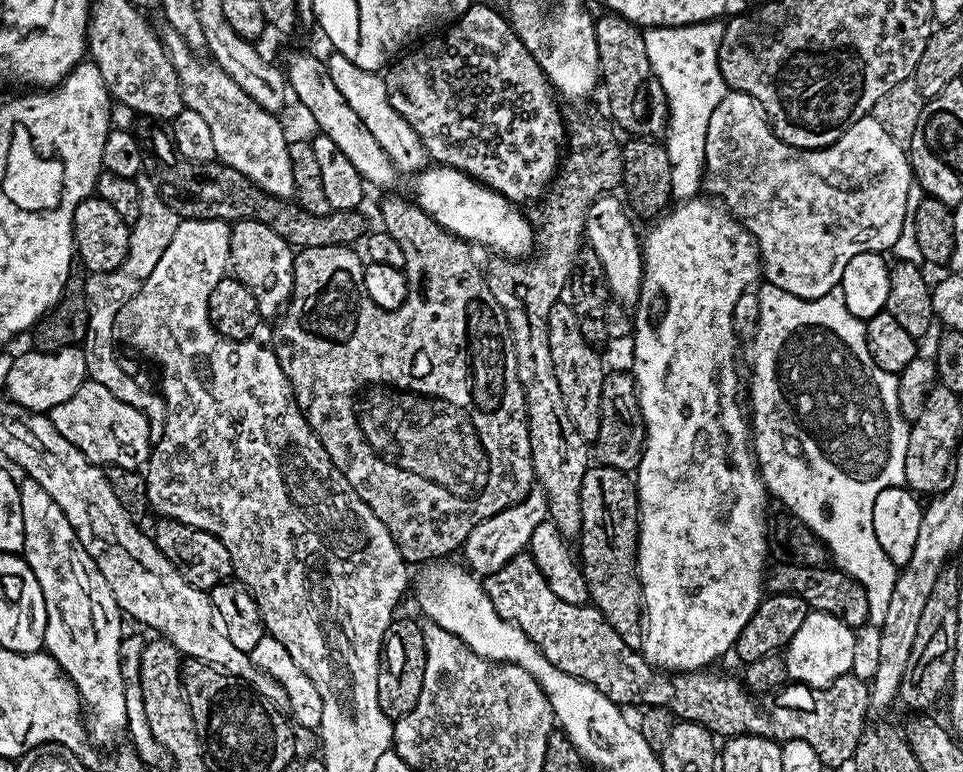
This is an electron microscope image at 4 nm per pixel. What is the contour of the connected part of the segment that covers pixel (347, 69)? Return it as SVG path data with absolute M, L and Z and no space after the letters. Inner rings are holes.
M333 51L331 55L332 57L327 57L326 60L328 73L330 78L334 78L334 86L338 86L338 90L342 92L342 98L350 102L350 110L354 110L354 114L358 114L358 118L366 122L366 130L370 130L370 134L378 138L378 146L386 150L396 169L401 173L419 173L426 164L424 147L418 134L410 126L410 122L406 122L406 118L402 118L402 114L398 114L394 106L390 106L383 75L354 66L354 62L350 62L350 58L346 58L340 52Z

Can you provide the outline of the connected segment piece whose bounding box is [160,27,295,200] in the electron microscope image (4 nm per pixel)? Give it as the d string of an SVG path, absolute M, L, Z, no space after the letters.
M165 27L160 37L175 73L178 74L185 107L194 110L209 123L217 159L225 166L238 170L269 195L291 199L295 192L294 174L290 170L290 142L284 134L280 118L254 102L214 62L202 62L177 31Z

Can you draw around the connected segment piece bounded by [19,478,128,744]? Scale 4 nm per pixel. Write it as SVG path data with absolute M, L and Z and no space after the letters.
M24 478L19 481L22 498L22 526L24 527L24 561L34 570L34 578L38 578L38 586L42 588L42 598L46 602L46 632L44 634L43 651L56 660L61 673L72 681L83 707L92 715L90 720L90 736L100 744L108 744L115 738L116 732L123 733L128 726L126 714L126 694L124 679L120 669L120 642L125 635L125 621L118 602L114 602L114 594L110 594L110 586L106 586L106 578L102 578L102 570L94 566L94 558L86 554L82 542L78 542L78 534L74 534L74 526L66 518L66 514L54 502L50 494L36 480Z

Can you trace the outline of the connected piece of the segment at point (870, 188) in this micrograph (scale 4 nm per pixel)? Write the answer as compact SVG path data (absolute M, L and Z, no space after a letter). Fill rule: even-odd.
M729 90L714 106L714 114L710 114L710 130L706 134L706 154L704 155L705 169L702 179L702 188L709 197L718 198L719 203L727 208L733 216L739 220L744 229L756 240L756 249L760 252L762 261L762 276L767 283L778 286L778 290L786 290L786 294L794 294L798 298L813 300L822 298L822 294L830 294L840 287L842 270L846 270L846 262L854 258L854 254L863 252L887 253L887 248L892 248L900 240L900 235L905 235L906 221L910 216L910 200L908 195L914 189L914 177L912 174L912 162L905 145L894 142L886 130L882 130L882 122L878 122L875 116L869 114L863 116L858 122L854 122L848 129L840 133L838 142L834 142L825 148L810 148L807 150L793 150L786 142L782 142L774 134L774 130L764 117L760 109L760 103L750 94Z

